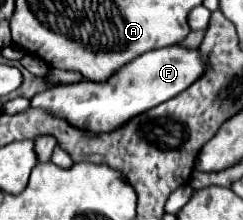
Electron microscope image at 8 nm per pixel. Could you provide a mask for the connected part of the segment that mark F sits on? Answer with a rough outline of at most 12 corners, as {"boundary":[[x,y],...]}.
{"boundary":[[169,45],[107,83],[79,81],[31,107],[113,131],[201,75],[199,49]]}

